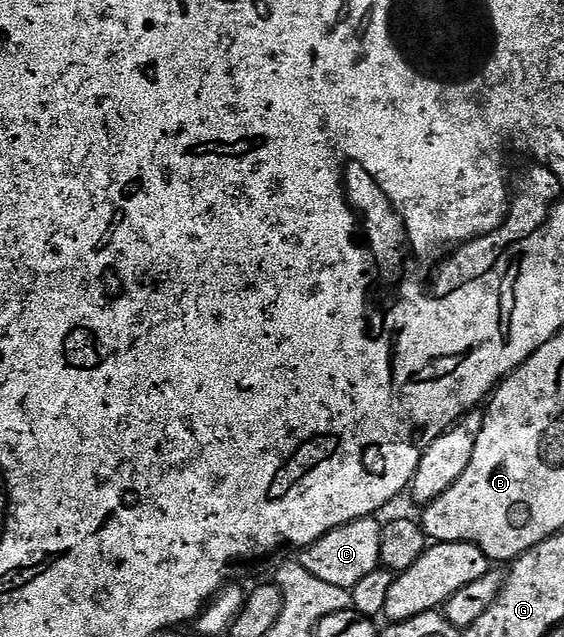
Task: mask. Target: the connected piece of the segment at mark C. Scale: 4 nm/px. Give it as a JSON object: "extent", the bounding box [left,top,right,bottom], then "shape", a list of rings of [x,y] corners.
{"extent":[297,518,382,591],"shape":[[[360,518],[350,524],[333,529],[311,546],[304,547],[297,556],[297,561],[303,564],[307,572],[330,585],[338,585],[347,591],[352,591],[355,584],[369,576],[371,572],[380,569],[382,554],[382,528],[380,519]]]}

